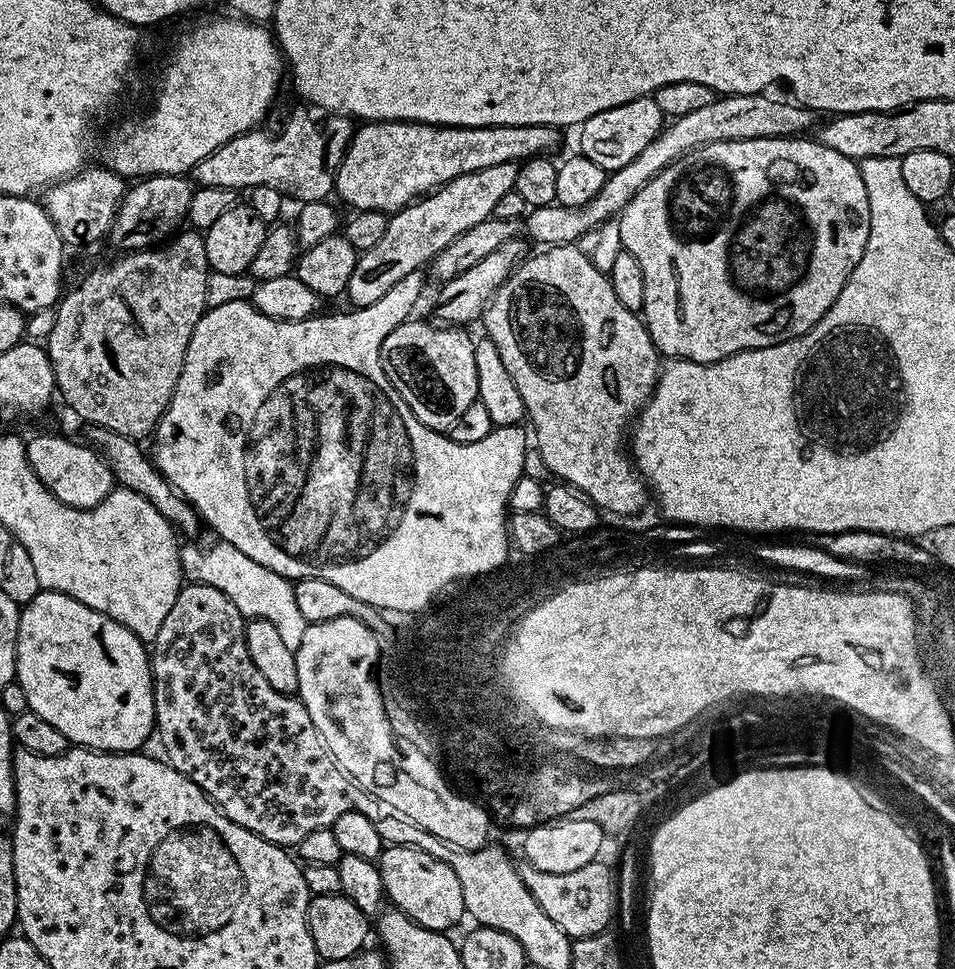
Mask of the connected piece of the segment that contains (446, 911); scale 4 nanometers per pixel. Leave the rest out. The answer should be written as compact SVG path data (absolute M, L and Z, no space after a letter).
M385 847L378 857L385 897L414 922L432 932L447 933L460 919L465 919L462 886L458 874L446 862L422 848Z

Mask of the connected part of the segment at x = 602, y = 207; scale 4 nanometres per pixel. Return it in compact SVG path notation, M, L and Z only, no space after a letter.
M764 92L754 94L720 94L710 102L708 106L699 107L698 110L691 111L690 114L673 119L660 133L634 158L634 162L626 162L622 170L611 173L605 179L602 190L586 206L562 206L561 204L547 204L545 208L531 209L520 220L497 220L489 218L478 222L466 234L454 238L446 250L442 250L435 256L430 265L430 271L437 276L440 282L452 280L458 274L470 270L470 266L475 266L486 258L486 254L491 254L502 246L510 238L520 236L522 230L520 226L524 224L527 239L536 246L559 246L562 244L575 245L587 232L595 232L607 220L615 221L623 212L625 206L666 166L670 166L674 161L681 160L688 153L703 148L705 144L714 142L730 142L731 140L753 140L754 138L778 138L779 136L799 137L812 123L818 119L817 113L813 109L805 108L799 102L788 100L775 100Z

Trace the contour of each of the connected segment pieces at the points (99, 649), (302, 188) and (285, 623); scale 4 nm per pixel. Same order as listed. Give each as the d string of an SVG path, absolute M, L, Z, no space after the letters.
M41 590L29 604L23 605L20 613L20 629L18 630L18 642L16 643L16 678L15 683L26 690L26 702L29 709L38 713L50 726L58 726L62 734L66 734L69 745L79 746L84 750L93 752L139 752L145 746L148 739L153 739L156 726L156 694L152 683L152 665L150 652L145 641L139 640L124 624L105 616L103 612L95 612L93 608L87 608L82 602L74 598L64 596L60 592Z
M308 106L300 109L284 121L284 129L277 136L272 136L265 130L244 132L240 136L230 138L214 154L206 154L202 162L192 167L191 179L199 187L218 186L233 190L251 190L258 186L274 186L274 190L281 192L285 198L296 199L300 204L309 204L319 200L328 200L333 195L336 186L336 167L342 162L348 144L352 141L354 124L349 117L329 114L323 110L313 110Z
M219 538L213 539L213 544L188 544L178 552L178 568L188 575L193 584L214 586L214 590L222 590L234 606L245 618L255 618L272 623L278 634L291 652L296 652L302 646L302 634L306 634L309 623L302 618L302 610L298 610L296 589L293 581L284 576L274 574L266 566L258 566L254 558L246 558L238 546L230 546L230 542Z

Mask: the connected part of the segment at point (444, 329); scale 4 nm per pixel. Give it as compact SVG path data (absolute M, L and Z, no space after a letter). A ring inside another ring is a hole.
M409 318L382 342L380 361L386 378L398 390L410 410L428 428L447 433L461 414L478 398L478 374L474 370L474 340L463 327L427 324Z

